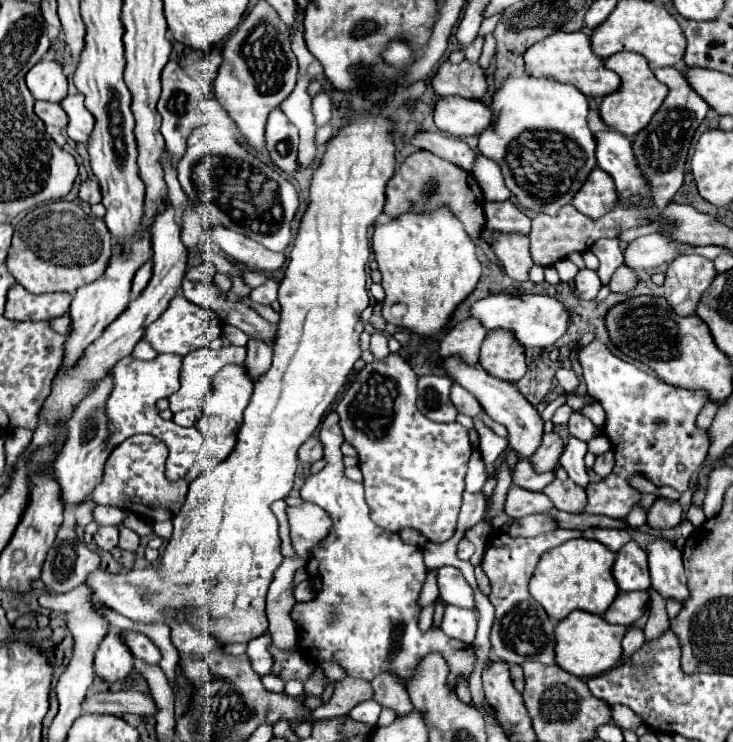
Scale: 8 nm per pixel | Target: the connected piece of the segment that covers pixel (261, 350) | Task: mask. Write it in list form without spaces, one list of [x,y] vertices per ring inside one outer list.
[[[248,340],[246,348],[248,348],[248,358],[246,358],[244,366],[246,366],[246,372],[250,374],[250,378],[256,382],[272,366],[272,348],[260,340]]]

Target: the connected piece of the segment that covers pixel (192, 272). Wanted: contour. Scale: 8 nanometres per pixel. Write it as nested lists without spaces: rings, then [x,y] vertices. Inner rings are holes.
[[[202,262],[202,264],[194,266],[194,268],[188,268],[184,278],[186,278],[186,280],[192,280],[192,282],[204,282],[204,284],[212,284],[214,274],[216,274],[214,266],[212,266],[210,262]]]

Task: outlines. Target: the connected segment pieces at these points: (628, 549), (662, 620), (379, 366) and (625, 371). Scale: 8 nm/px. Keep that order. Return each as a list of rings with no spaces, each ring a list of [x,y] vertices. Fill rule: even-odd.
[[[630,540],[626,546],[622,546],[616,552],[612,574],[614,574],[618,588],[624,592],[636,592],[636,590],[650,588],[646,552],[634,540]]]
[[[650,588],[650,598],[652,598],[650,618],[644,626],[644,634],[646,634],[646,638],[656,638],[656,634],[660,634],[662,628],[668,628],[670,622],[666,616],[666,602],[662,602],[662,598],[658,598],[658,594],[654,594],[652,588]]]
[[[388,354],[384,360],[366,364],[356,374],[352,386],[336,402],[336,412],[340,416],[340,428],[346,442],[358,450],[360,470],[364,474],[366,504],[370,508],[372,522],[384,530],[392,530],[392,526],[396,526],[394,532],[400,530],[400,526],[412,526],[420,530],[430,542],[444,542],[456,530],[464,492],[464,474],[472,446],[466,438],[466,428],[458,422],[436,424],[418,412],[416,380],[418,376],[410,368],[408,360],[400,358],[398,354]]]
[[[592,340],[580,352],[580,364],[584,370],[586,392],[596,398],[604,412],[606,424],[602,432],[612,442],[614,452],[614,470],[610,476],[600,480],[600,484],[588,484],[588,504],[586,514],[602,514],[608,518],[624,520],[634,506],[650,508],[660,496],[658,494],[640,494],[630,486],[630,478],[640,474],[648,478],[654,486],[672,486],[680,494],[688,490],[692,474],[702,466],[708,448],[710,434],[696,426],[696,418],[702,412],[704,404],[710,402],[706,390],[678,388],[662,382],[658,376],[650,376],[636,365],[616,358],[602,342]],[[656,418],[662,418],[668,428],[656,428]],[[684,464],[686,470],[678,472],[676,466]]]

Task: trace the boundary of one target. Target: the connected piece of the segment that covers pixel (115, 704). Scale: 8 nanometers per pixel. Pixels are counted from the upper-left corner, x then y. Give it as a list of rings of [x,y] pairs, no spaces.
[[[122,690],[122,692],[104,692],[94,694],[92,698],[84,700],[82,708],[86,712],[98,712],[98,714],[138,714],[138,716],[156,716],[158,706],[150,694],[134,692],[134,690]]]

